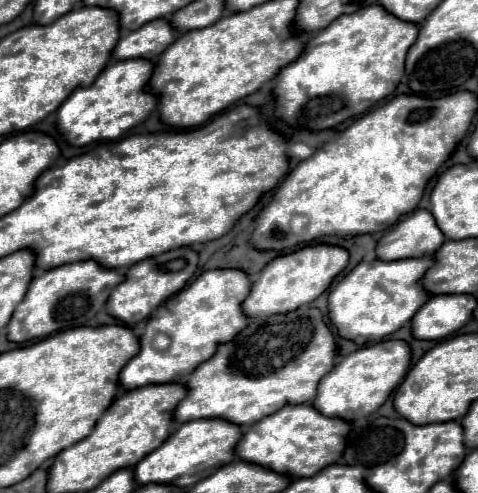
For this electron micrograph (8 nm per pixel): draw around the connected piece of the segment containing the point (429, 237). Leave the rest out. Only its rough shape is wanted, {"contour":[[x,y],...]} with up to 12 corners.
{"contour":[[430,210],[400,220],[380,242],[380,260],[434,254],[446,236]]}

